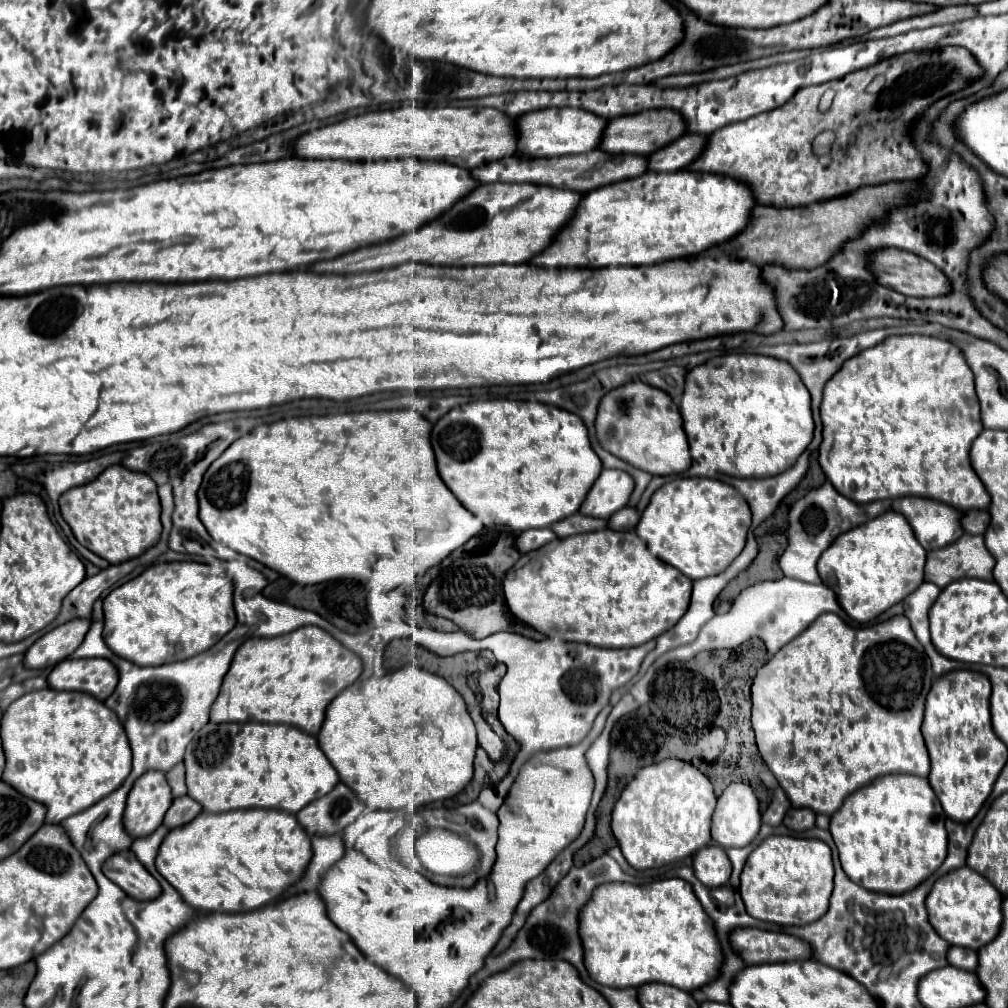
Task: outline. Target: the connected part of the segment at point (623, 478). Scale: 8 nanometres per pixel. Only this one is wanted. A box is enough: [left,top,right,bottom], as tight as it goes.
[579,470,633,518]

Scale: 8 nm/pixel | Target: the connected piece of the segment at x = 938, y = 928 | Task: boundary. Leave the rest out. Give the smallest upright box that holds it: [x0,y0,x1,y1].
[925,866,1003,950]

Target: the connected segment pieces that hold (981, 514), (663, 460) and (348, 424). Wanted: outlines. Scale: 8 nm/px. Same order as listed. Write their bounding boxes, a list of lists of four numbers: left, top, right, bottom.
[[961,510,989,534],[595,380,691,476],[199,410,483,588]]

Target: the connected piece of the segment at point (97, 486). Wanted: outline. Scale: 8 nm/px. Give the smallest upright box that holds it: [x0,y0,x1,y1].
[59,464,161,564]

